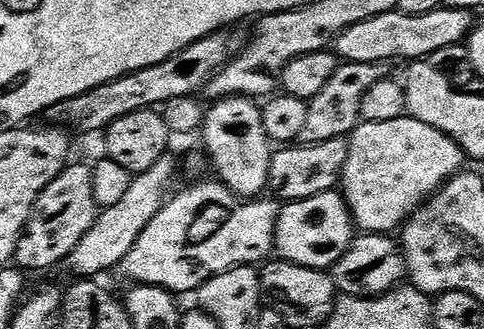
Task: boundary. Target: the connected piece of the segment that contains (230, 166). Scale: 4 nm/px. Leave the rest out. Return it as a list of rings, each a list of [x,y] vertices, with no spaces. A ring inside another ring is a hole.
[[[227,96],[214,101],[206,109],[201,139],[219,175],[216,176],[218,183],[225,185],[233,195],[241,200],[254,200],[268,191],[273,145],[265,134],[262,107],[254,99]]]

